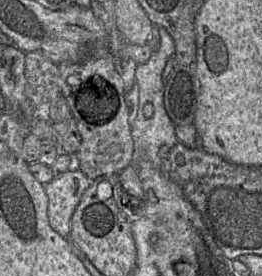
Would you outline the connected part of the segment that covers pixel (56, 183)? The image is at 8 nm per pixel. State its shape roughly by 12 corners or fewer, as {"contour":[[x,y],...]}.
{"contour":[[79,169],[44,186],[48,222],[63,238],[92,181]]}

